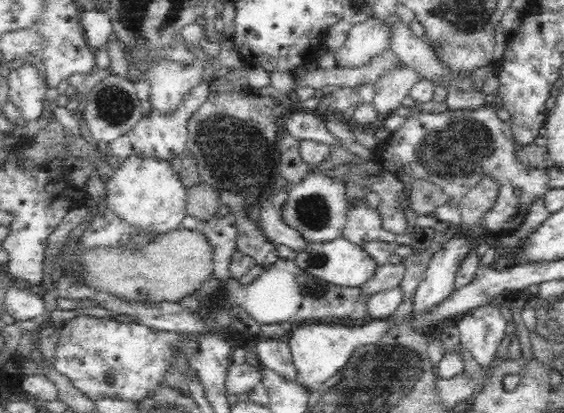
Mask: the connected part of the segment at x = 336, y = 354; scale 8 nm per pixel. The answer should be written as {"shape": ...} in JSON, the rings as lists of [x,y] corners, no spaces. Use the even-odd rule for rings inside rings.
{"shape":[[[376,319],[364,326],[357,327],[330,326],[312,322],[310,325],[307,324],[294,329],[294,333],[292,333],[292,337],[288,337],[287,343],[292,357],[292,366],[294,366],[292,383],[301,387],[304,390],[304,394],[309,396],[345,365],[354,347],[363,343],[370,343],[370,341],[376,341],[376,337],[380,337],[380,333],[386,327],[388,325],[384,323],[384,319]]]}

